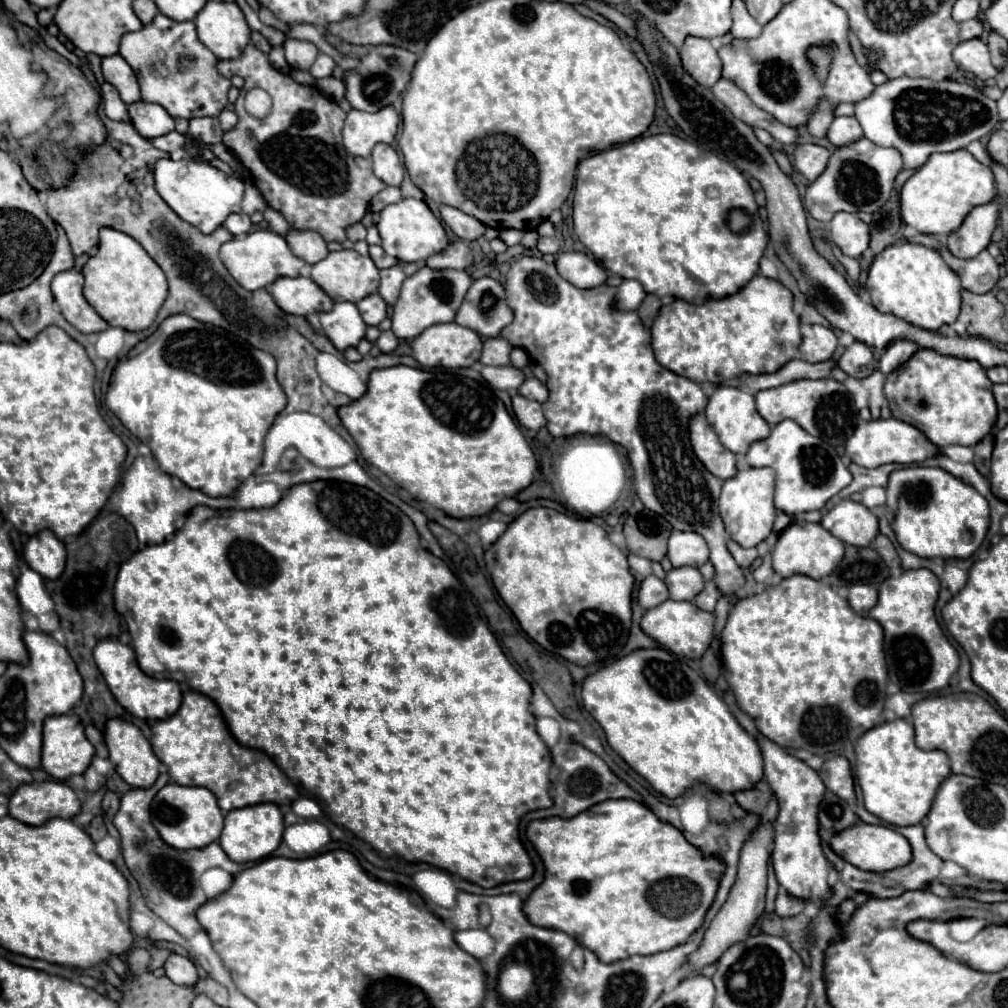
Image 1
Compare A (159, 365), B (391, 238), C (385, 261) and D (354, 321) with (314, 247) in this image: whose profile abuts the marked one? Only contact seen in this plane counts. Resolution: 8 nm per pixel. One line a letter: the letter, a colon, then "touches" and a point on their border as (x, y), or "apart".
A: apart
B: apart
C: apart
D: apart

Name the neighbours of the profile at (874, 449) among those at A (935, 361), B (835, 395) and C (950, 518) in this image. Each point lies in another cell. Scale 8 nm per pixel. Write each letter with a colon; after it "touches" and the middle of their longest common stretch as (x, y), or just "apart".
A: touches (918, 429)
B: touches (846, 438)
C: touches (913, 463)

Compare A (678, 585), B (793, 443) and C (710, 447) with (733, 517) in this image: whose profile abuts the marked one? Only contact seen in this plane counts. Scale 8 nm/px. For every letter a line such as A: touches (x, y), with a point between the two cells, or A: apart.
A: apart
B: touches (774, 481)
C: touches (732, 476)

